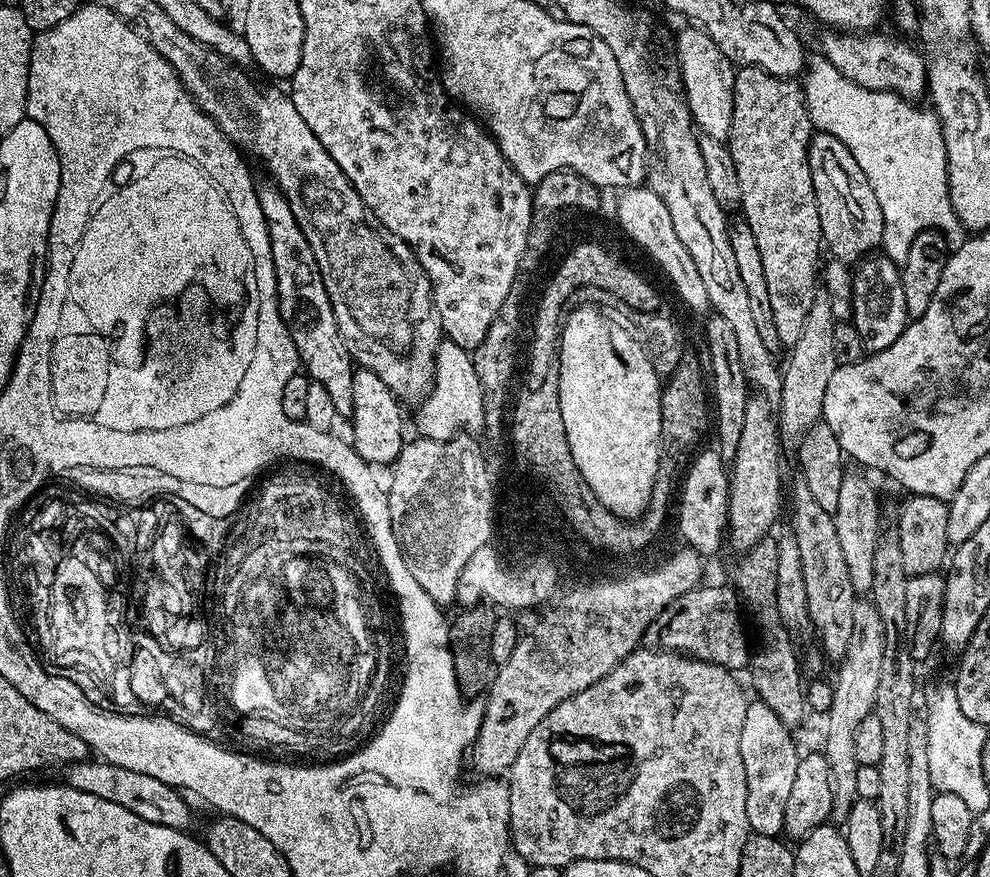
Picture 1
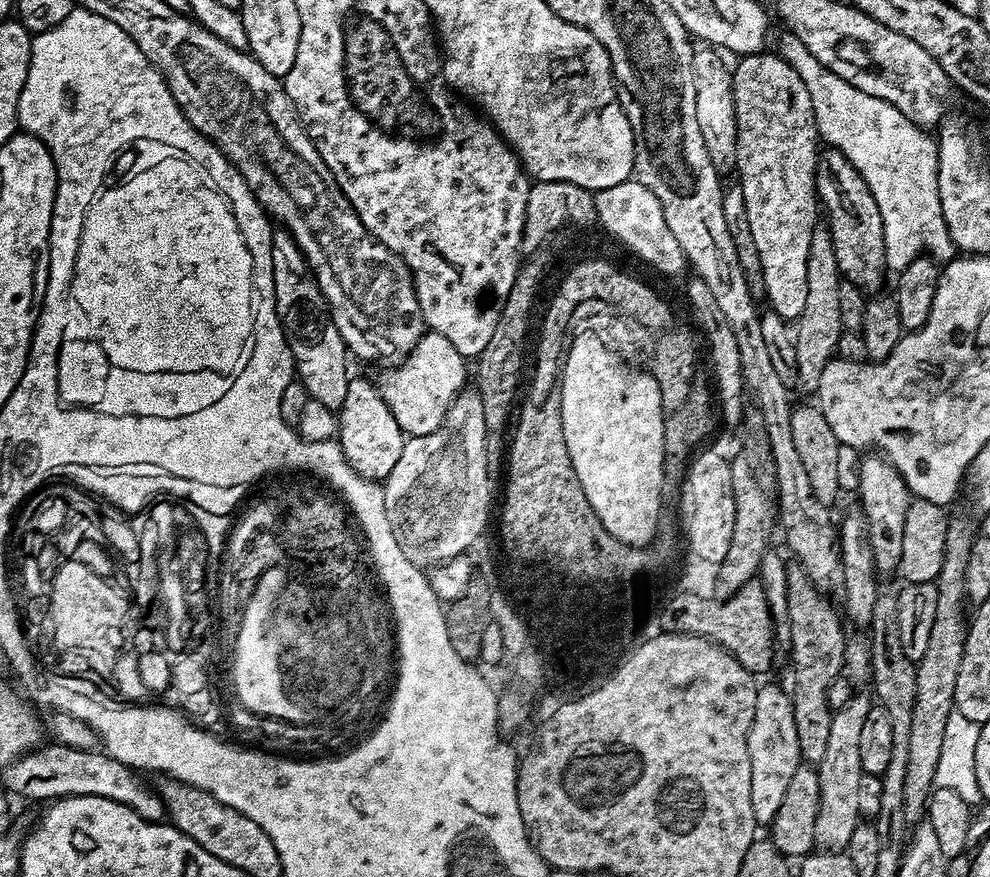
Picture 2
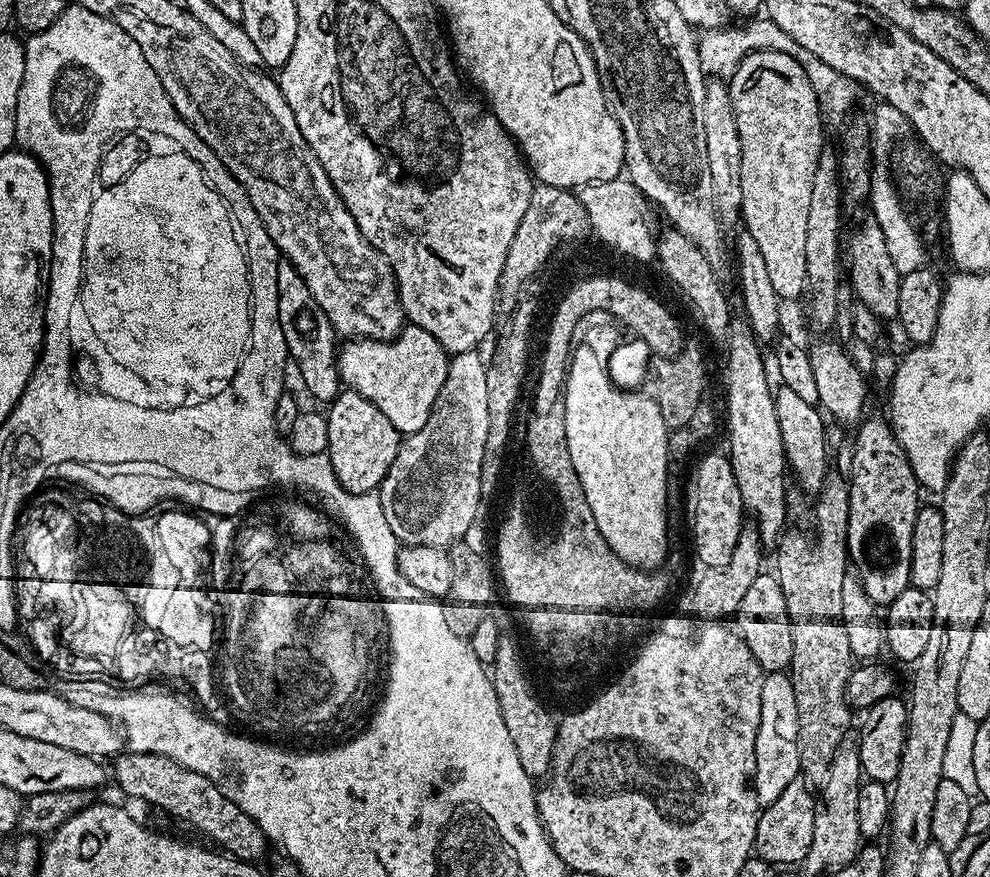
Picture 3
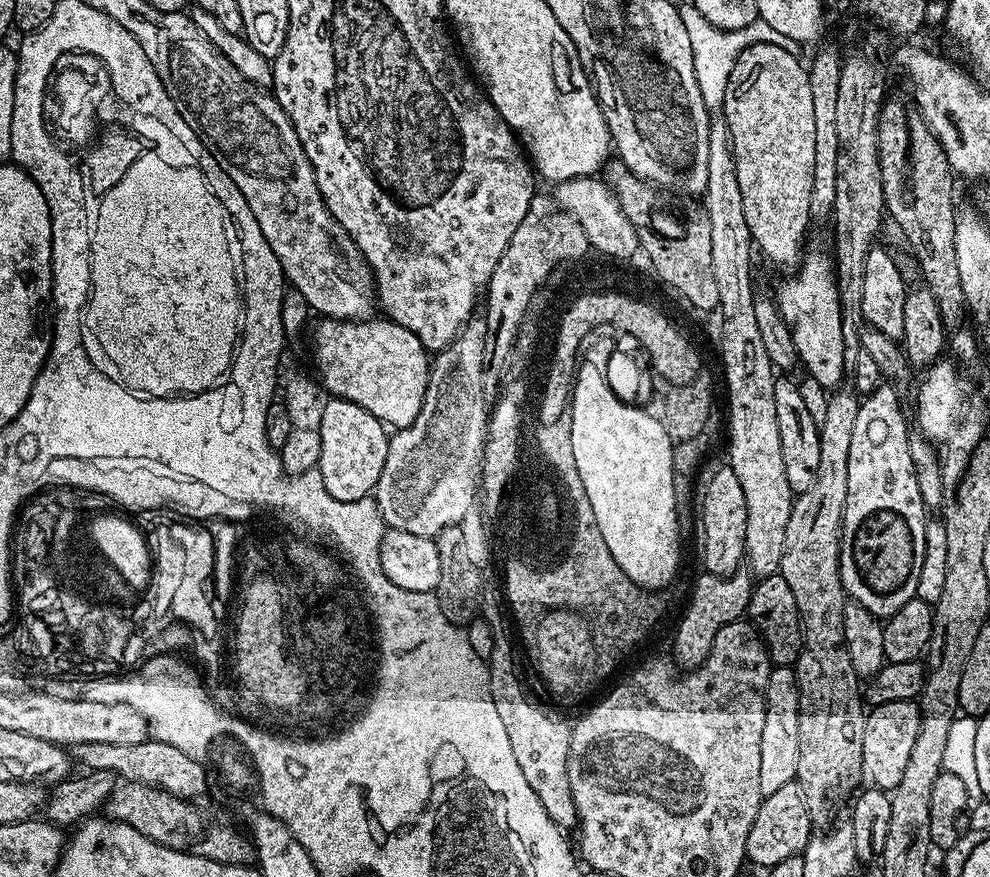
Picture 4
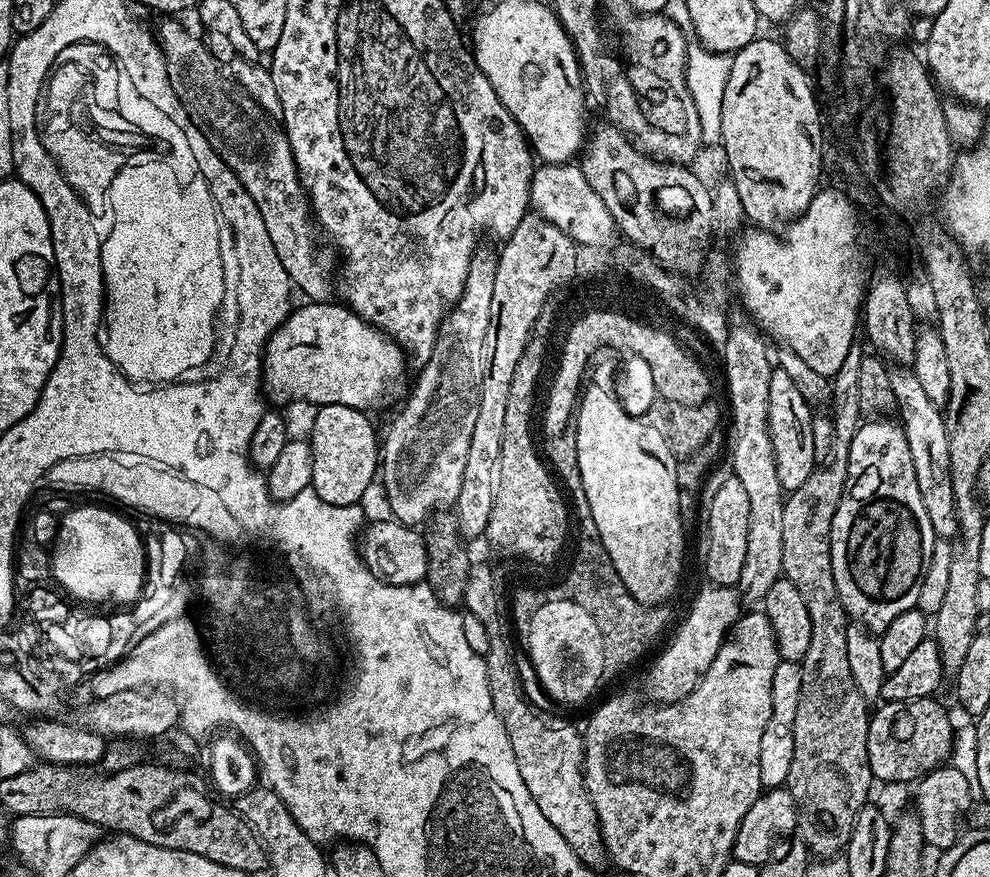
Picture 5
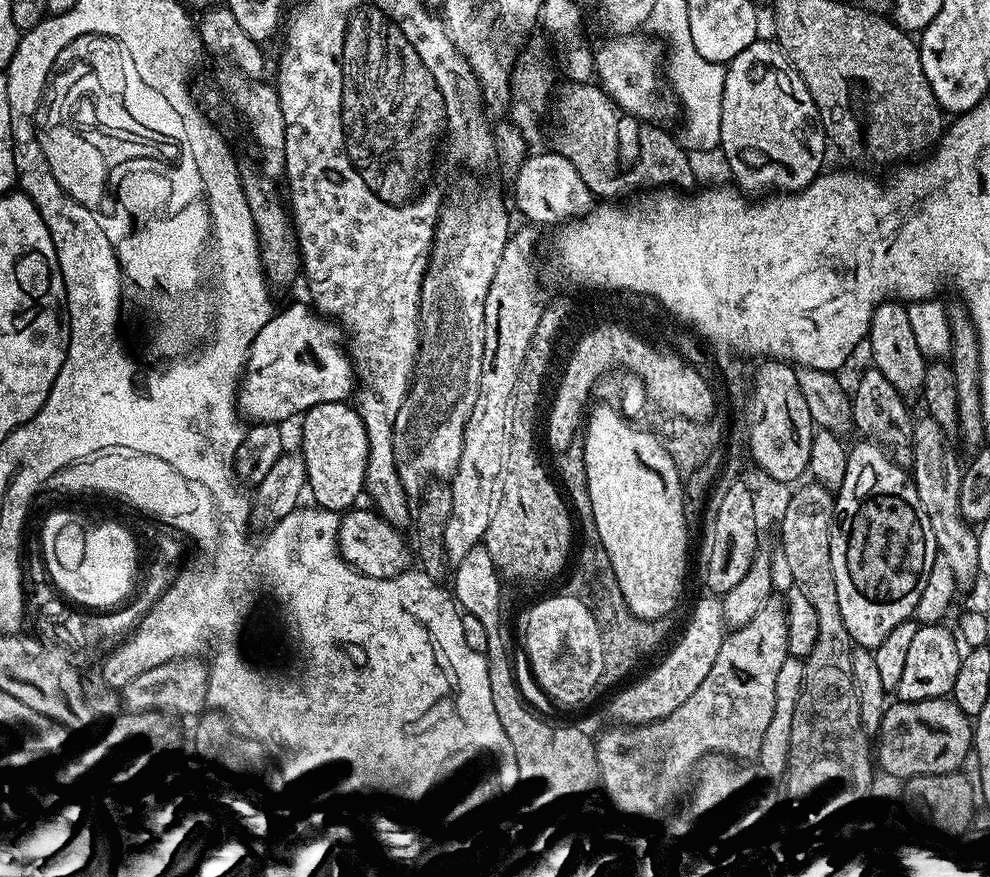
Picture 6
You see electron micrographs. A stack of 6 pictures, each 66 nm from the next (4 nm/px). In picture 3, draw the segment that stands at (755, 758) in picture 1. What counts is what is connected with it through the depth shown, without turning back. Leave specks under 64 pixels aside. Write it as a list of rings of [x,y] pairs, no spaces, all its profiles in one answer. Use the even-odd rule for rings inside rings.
[[[769,672],[762,682],[762,718],[758,722],[758,738],[754,746],[754,754],[756,773],[752,779],[752,789],[756,791],[758,802],[763,806],[775,802],[782,794],[782,790],[786,790],[786,786],[790,786],[790,782],[794,782],[794,778],[802,772],[798,746],[798,702],[794,694],[792,677],[788,672]]]

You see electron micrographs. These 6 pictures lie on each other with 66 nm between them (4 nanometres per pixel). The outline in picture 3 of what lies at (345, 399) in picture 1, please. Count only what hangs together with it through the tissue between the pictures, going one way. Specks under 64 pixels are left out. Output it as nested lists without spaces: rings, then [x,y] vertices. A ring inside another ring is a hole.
[[[281,259],[278,266],[278,322],[286,338],[291,363],[294,368],[296,364],[300,371],[305,390],[316,400],[335,400],[342,391],[340,372],[336,368],[338,333],[332,329],[330,318],[326,318],[322,306],[314,302],[314,294],[310,294],[302,274],[298,274],[293,264],[285,259]]]

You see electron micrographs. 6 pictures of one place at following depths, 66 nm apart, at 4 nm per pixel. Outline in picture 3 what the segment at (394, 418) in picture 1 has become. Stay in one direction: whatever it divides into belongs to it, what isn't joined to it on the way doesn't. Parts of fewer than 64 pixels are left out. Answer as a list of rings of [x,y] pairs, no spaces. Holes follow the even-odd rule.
[[[351,390],[341,391],[335,400],[327,405],[328,450],[327,458],[336,475],[336,481],[347,492],[375,493],[394,462],[402,443],[402,433],[390,426],[390,418],[374,406],[362,394]]]

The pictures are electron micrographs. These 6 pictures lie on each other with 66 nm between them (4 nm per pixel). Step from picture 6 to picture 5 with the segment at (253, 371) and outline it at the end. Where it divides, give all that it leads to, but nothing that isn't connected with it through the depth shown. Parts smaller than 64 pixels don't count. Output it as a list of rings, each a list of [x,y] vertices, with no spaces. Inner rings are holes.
[[[304,302],[301,308],[293,307],[289,311],[288,317],[281,322],[280,327],[276,329],[268,338],[268,344],[264,347],[264,355],[262,357],[262,388],[266,393],[267,399],[273,400],[276,404],[288,404],[291,400],[305,400],[311,406],[319,406],[321,404],[337,404],[338,406],[350,406],[361,410],[372,410],[375,404],[380,404],[384,400],[387,392],[392,392],[400,384],[400,379],[404,376],[404,360],[406,361],[406,353],[395,340],[386,332],[381,332],[372,324],[367,324],[361,316],[352,311],[351,308],[343,303],[332,304],[333,302]]]

